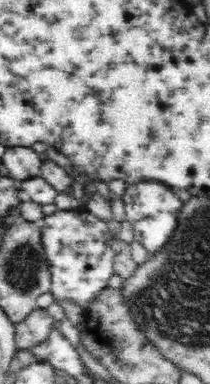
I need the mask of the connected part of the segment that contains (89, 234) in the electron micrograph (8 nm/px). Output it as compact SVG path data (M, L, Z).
M85 208L62 210L52 215L45 215L40 220L42 251L50 271L50 292L57 300L68 300L86 308L102 291L109 287L108 280L114 273L114 250L112 242L115 238L108 231L106 222L94 216Z

